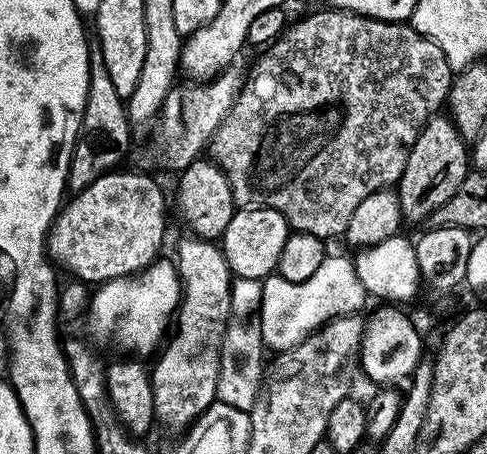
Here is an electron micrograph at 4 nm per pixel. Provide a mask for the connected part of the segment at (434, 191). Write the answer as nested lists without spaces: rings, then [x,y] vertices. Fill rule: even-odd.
[[[435,115],[428,118],[410,149],[402,177],[396,186],[403,222],[425,222],[436,211],[436,207],[448,203],[448,199],[456,195],[456,187],[464,183],[467,172],[468,145],[456,131],[449,116]]]

